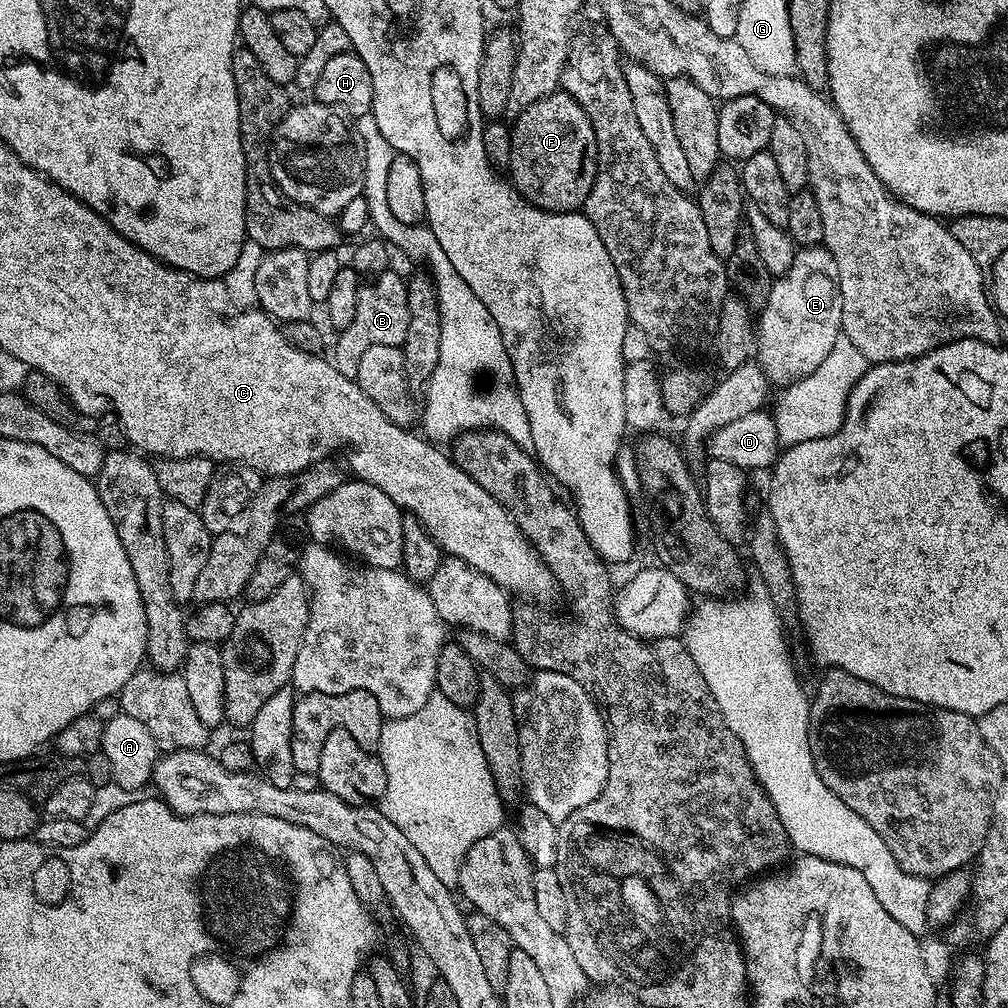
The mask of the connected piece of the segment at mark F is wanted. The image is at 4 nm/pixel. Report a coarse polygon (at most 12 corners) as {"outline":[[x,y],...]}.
{"outline":[[557,90],[517,113],[508,176],[544,212],[579,211],[597,138]]}

